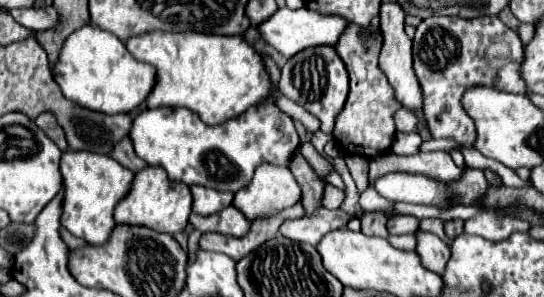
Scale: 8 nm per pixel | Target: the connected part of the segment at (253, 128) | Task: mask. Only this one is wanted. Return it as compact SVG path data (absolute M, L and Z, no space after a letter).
M264 101L264 105L248 109L240 117L232 117L224 125L204 125L190 109L144 109L134 117L128 135L138 157L148 165L164 167L172 181L230 193L246 187L252 181L254 169L262 163L288 165L300 147L292 119L272 101Z

